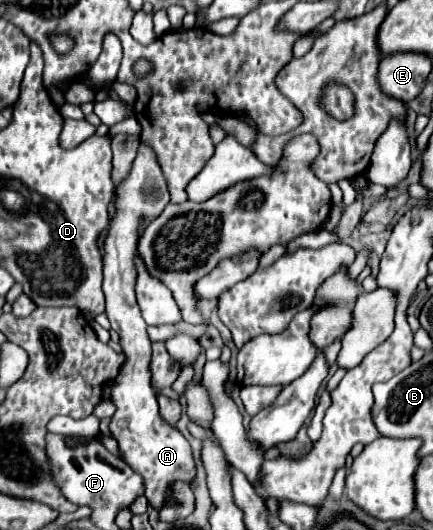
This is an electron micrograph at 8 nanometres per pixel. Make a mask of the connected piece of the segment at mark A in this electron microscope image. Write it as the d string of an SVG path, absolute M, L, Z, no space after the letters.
M140 144L138 156L132 164L132 170L128 178L118 188L118 200L116 200L116 216L112 220L108 238L106 238L106 254L104 254L104 296L106 296L106 314L112 324L112 330L120 336L120 348L124 354L124 374L120 378L114 378L112 384L112 402L116 406L114 416L110 418L110 434L118 442L122 460L136 470L144 478L144 494L148 498L148 504L156 510L162 510L172 498L172 482L186 482L192 484L196 478L196 464L192 458L192 448L188 440L182 436L182 432L176 426L170 426L158 412L158 400L156 390L152 390L150 378L148 378L148 362L150 362L150 338L146 332L146 322L140 314L136 296L134 296L134 282L136 282L136 270L132 264L138 236L136 228L140 218L146 218L148 222L156 218L164 206L170 202L170 194L164 182L164 176L158 168L154 152Z

